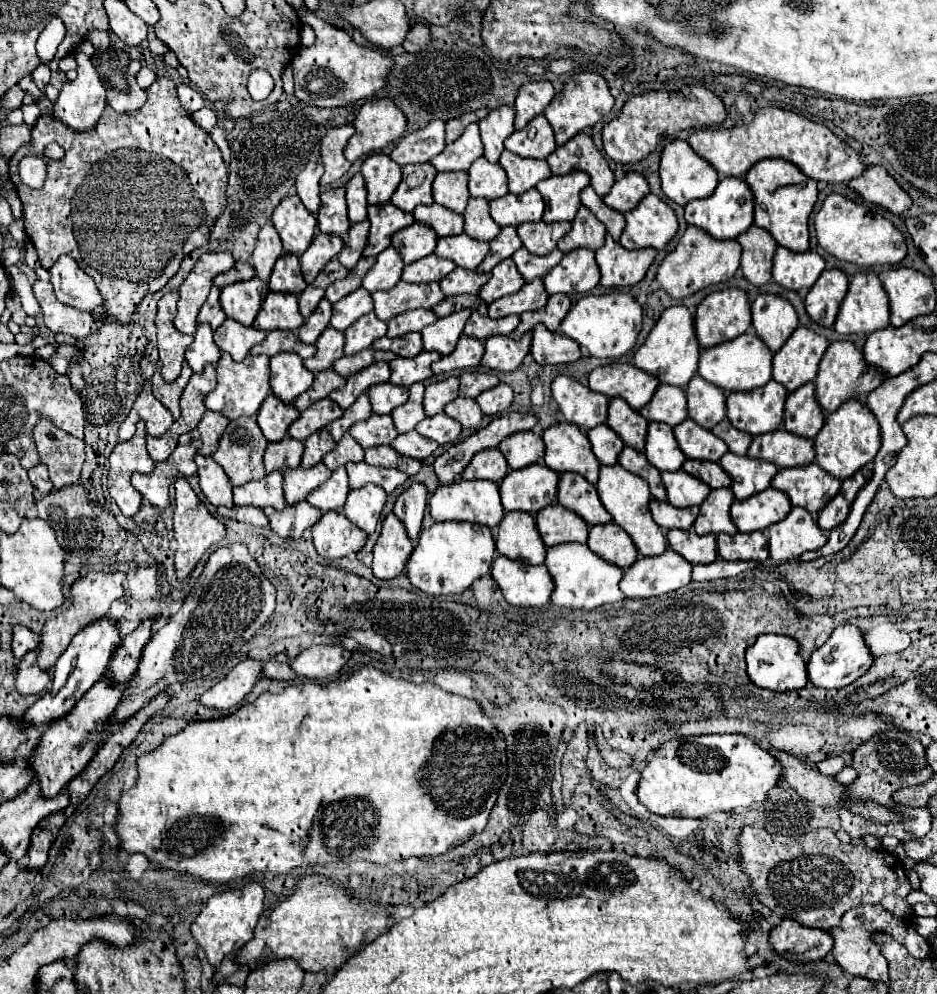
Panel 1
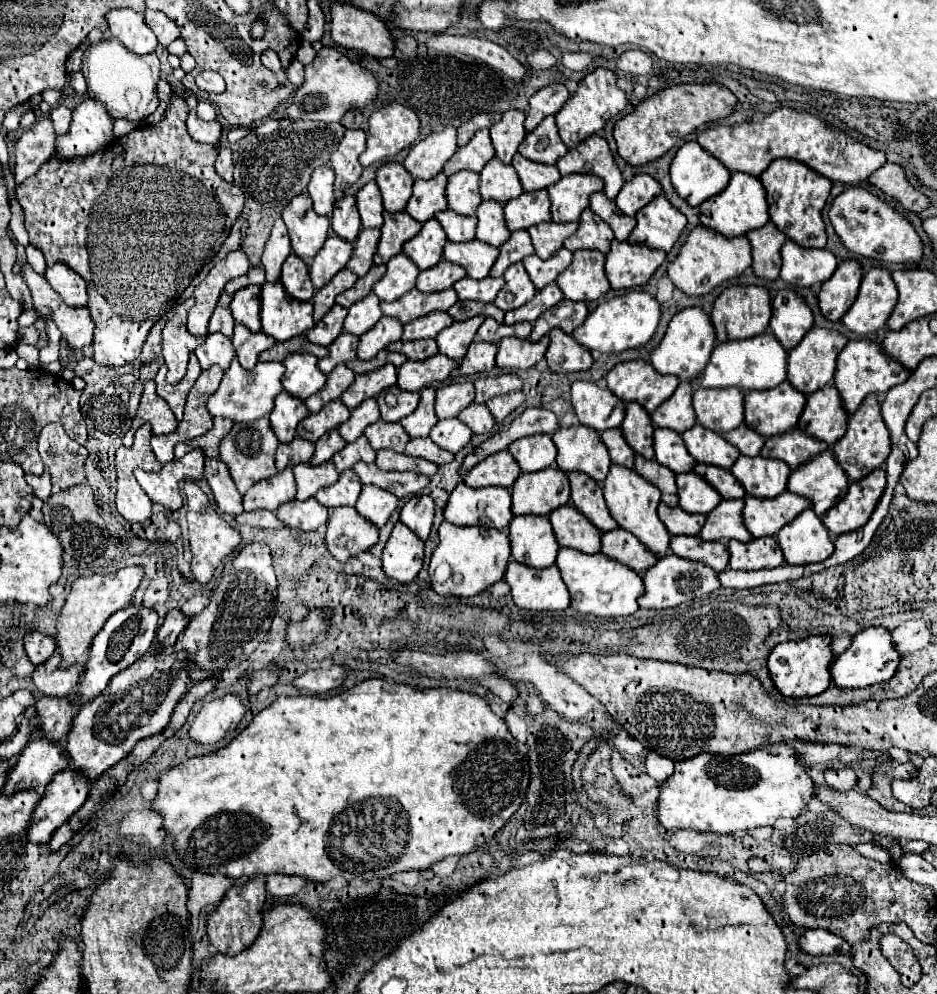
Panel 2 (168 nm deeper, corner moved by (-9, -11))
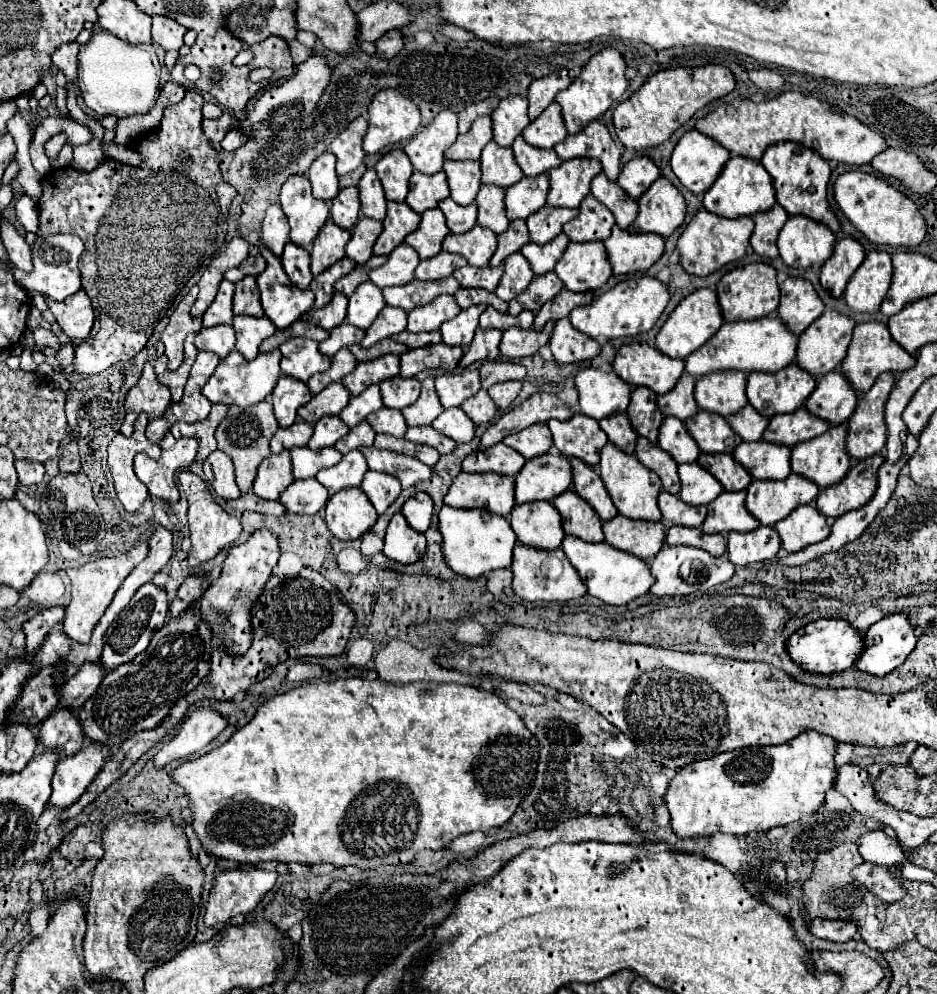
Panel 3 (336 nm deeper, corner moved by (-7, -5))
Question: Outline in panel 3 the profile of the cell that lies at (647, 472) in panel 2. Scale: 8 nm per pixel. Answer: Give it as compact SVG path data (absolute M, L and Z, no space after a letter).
M638 438L636 442L636 458L652 472L656 472L662 480L662 488L670 494L680 492L680 478L678 478L678 464L672 462L672 458L660 450L658 446L650 444L646 438Z

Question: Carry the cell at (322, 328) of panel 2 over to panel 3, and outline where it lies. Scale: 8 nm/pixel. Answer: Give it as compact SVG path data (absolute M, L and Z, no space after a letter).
M336 292L330 304L326 304L320 310L310 310L304 318L312 324L320 324L324 330L332 330L332 328L336 328L336 324L344 322L346 306L348 306L348 298L340 292Z

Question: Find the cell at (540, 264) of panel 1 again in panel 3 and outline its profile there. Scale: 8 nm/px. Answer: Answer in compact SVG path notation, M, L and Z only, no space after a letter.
M562 232L562 234L558 234L554 240L550 240L544 246L538 246L534 242L528 242L520 252L530 262L534 274L536 276L542 276L542 274L548 274L548 272L554 270L554 266L562 258L566 246L568 246L568 236Z

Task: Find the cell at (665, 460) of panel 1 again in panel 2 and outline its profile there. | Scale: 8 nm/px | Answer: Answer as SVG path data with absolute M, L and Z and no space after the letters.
M656 428L654 450L656 450L656 460L668 466L674 474L690 472L696 466L696 460L686 450L682 436L670 428Z

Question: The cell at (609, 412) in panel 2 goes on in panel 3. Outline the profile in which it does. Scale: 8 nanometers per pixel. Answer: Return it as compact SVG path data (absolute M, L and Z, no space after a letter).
M586 368L576 374L574 384L580 394L582 414L594 420L608 418L614 412L622 414L630 404L630 386L614 372Z

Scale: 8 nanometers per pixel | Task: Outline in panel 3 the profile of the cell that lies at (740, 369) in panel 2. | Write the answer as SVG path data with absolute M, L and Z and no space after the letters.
M766 316L750 322L724 322L722 328L694 354L686 358L686 372L694 378L702 378L712 372L724 370L740 370L740 372L768 372L774 374L794 362L796 342L794 334L784 330L778 316Z

